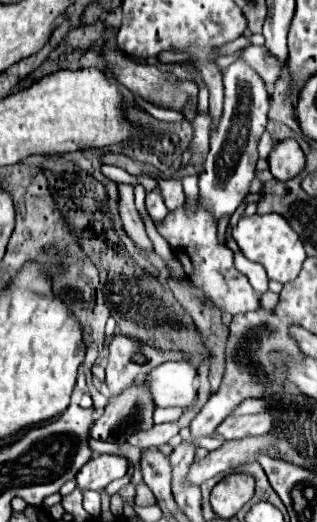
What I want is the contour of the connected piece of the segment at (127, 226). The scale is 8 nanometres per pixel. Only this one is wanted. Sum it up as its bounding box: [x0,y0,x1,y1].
[117,184,153,248]

